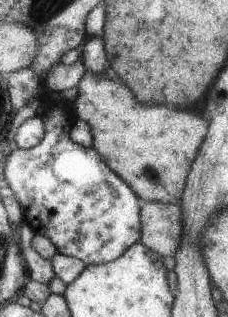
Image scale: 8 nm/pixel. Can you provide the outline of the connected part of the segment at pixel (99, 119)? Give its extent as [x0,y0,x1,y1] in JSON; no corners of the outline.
[72,71,209,205]

